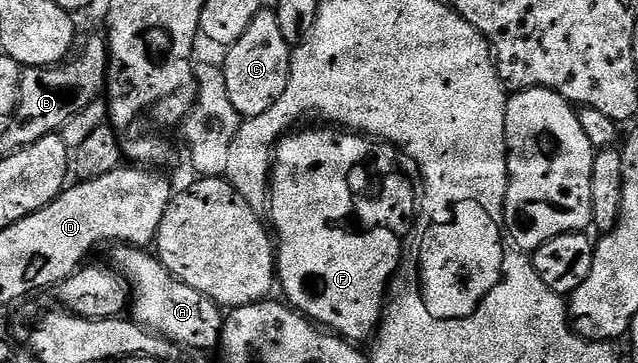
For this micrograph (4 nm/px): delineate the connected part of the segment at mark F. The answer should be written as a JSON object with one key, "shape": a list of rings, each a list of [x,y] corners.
{"shape":[[[337,127],[321,128],[325,129],[290,132],[277,142],[271,157],[267,217],[275,234],[275,277],[279,282],[279,289],[285,292],[284,300],[304,317],[336,333],[338,337],[345,338],[346,341],[368,342],[381,324],[391,282],[398,276],[399,271],[393,268],[393,265],[365,265],[361,257],[353,257],[353,249],[357,249],[357,253],[361,253],[361,249],[397,249],[397,241],[393,241],[389,233],[373,233],[373,237],[349,237],[349,233],[341,229],[341,217],[349,213],[345,173],[351,172],[354,161],[360,161],[363,147],[358,133],[342,131]]]}

